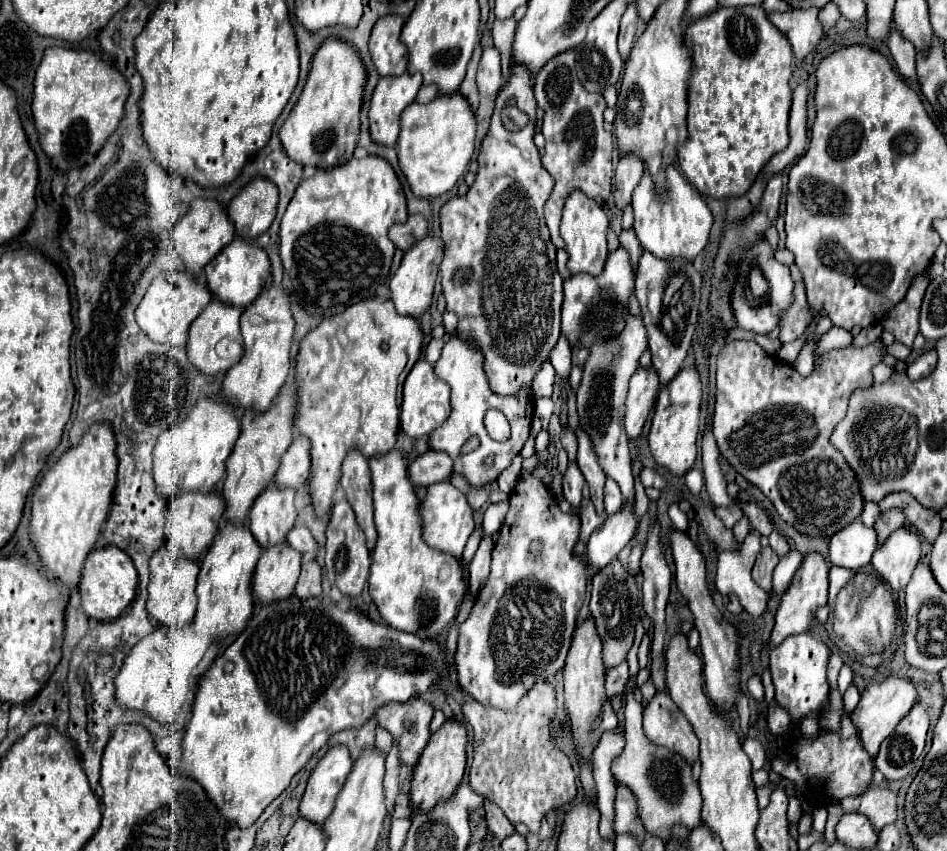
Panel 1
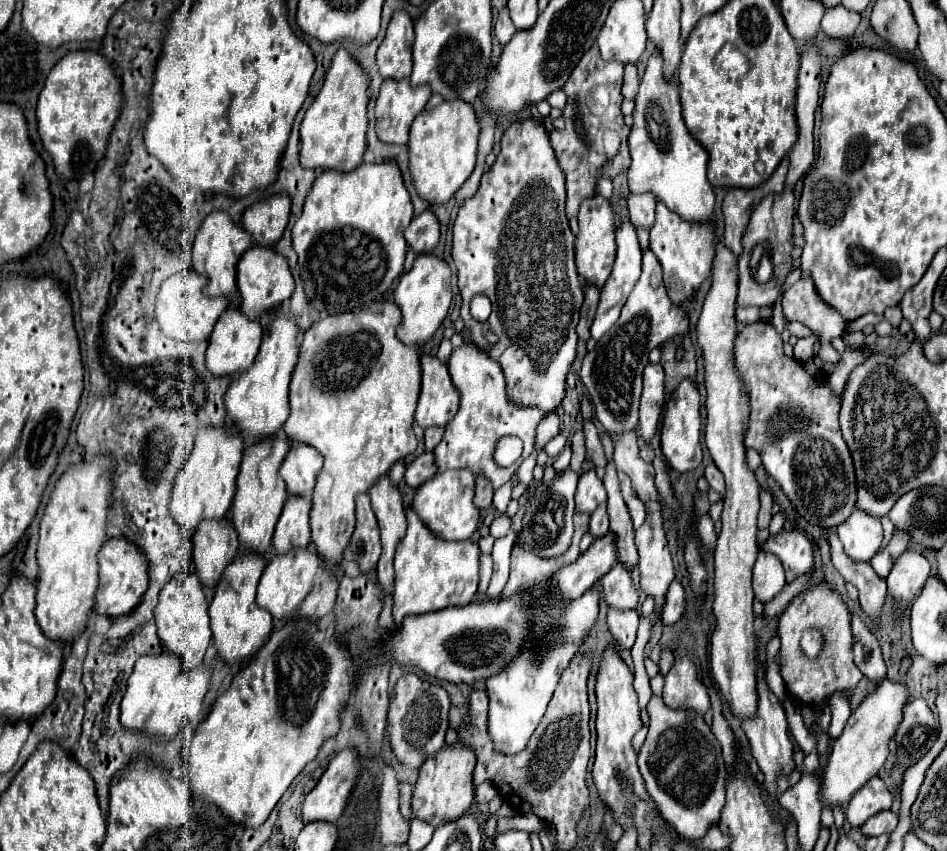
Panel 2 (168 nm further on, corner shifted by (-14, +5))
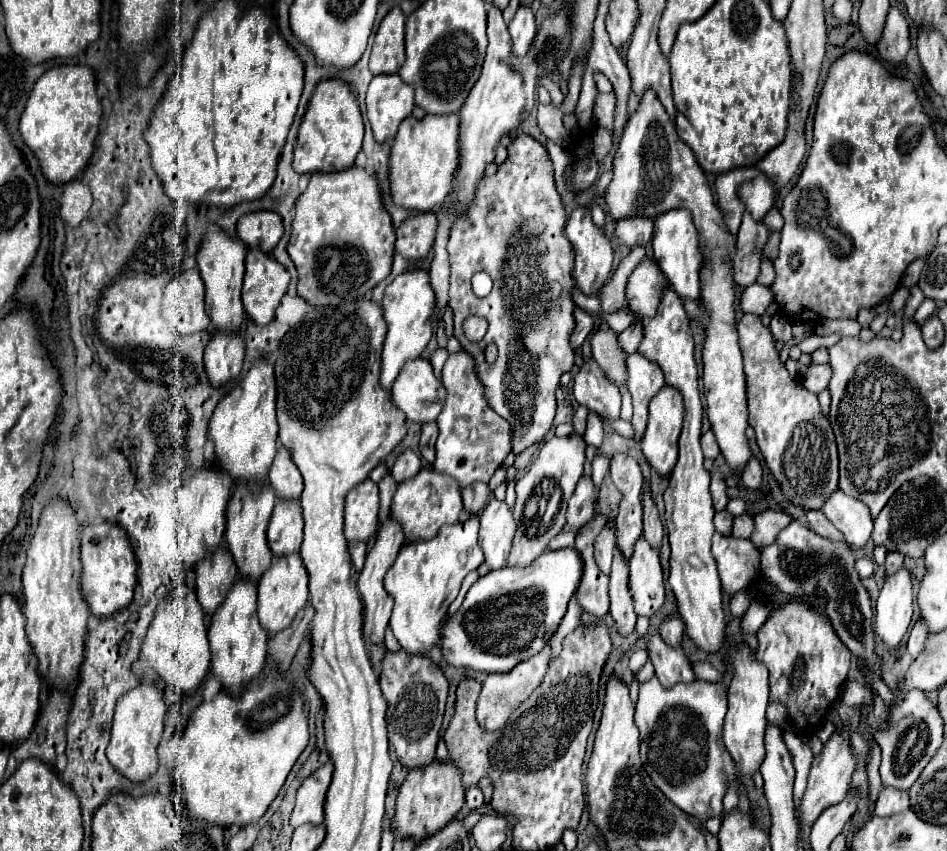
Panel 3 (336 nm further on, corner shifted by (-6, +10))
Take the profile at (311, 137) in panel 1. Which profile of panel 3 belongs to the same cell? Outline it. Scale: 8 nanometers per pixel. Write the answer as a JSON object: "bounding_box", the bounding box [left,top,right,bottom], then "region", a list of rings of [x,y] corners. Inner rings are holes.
{"bounding_box":[293,78,363,174],"region":[[[339,78],[321,80],[309,100],[307,112],[303,116],[297,148],[293,158],[293,168],[299,174],[313,172],[339,172],[353,166],[357,152],[363,142],[363,120],[357,106],[355,92],[351,86]]]}

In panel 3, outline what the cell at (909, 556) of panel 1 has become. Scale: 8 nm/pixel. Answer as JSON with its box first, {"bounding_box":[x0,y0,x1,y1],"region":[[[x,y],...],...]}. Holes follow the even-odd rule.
{"bounding_box":[875,568,913,648],"region":[[[907,568],[897,570],[885,578],[885,584],[877,598],[875,630],[877,636],[889,646],[897,648],[903,634],[909,628],[913,614],[913,586],[911,572]]]}

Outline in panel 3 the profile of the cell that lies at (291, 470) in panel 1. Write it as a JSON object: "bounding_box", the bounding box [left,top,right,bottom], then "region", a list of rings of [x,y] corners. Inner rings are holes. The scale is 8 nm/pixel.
{"bounding_box":[269,448,303,500],"region":[[[279,448],[273,464],[269,466],[269,482],[277,492],[277,498],[287,500],[287,498],[299,498],[303,490],[303,478],[299,468],[295,466],[291,452],[287,448]]]}

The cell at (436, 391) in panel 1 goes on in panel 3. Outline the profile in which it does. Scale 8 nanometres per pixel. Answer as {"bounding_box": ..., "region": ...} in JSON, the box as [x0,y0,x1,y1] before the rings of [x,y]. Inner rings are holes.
{"bounding_box":[391,358,445,422],"region":[[[425,358],[407,360],[391,388],[393,402],[413,422],[433,422],[445,404],[445,388]]]}

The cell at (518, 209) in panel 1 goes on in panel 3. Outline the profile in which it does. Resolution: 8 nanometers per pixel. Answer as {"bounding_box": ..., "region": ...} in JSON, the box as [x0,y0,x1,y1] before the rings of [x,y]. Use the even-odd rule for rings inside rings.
{"bounding_box":[447,134,575,454],"region":[[[519,134],[519,136],[515,136],[515,138],[511,140],[511,144],[507,146],[507,160],[505,160],[503,164],[499,164],[497,172],[495,172],[493,176],[483,176],[483,178],[479,180],[479,184],[477,184],[477,188],[475,188],[475,198],[473,198],[473,202],[467,206],[467,210],[463,210],[463,212],[455,218],[455,222],[453,222],[453,226],[451,226],[451,234],[449,234],[449,244],[447,244],[449,266],[451,266],[451,276],[449,276],[449,284],[451,284],[451,288],[449,288],[449,306],[453,308],[453,314],[455,314],[455,332],[453,332],[453,334],[455,334],[455,338],[461,342],[461,346],[465,348],[465,352],[469,352],[469,354],[475,358],[475,362],[477,362],[477,374],[479,374],[479,380],[481,380],[483,388],[485,388],[487,402],[491,404],[491,408],[493,408],[501,418],[505,418],[505,420],[511,424],[511,430],[513,430],[513,452],[515,452],[515,454],[523,452],[525,448],[529,448],[529,446],[535,444],[535,442],[543,442],[543,438],[545,438],[545,434],[549,432],[549,428],[551,428],[551,424],[553,424],[553,418],[555,418],[555,406],[557,406],[557,404],[555,404],[555,390],[559,388],[559,378],[561,378],[561,374],[565,374],[565,372],[569,372],[569,370],[573,368],[573,348],[571,348],[571,344],[569,344],[569,338],[571,338],[571,334],[573,334],[573,330],[575,330],[575,320],[573,320],[575,302],[573,302],[573,298],[571,298],[571,290],[573,290],[573,286],[575,286],[573,276],[571,276],[575,252],[573,252],[571,242],[569,242],[567,236],[565,236],[565,222],[567,222],[567,212],[565,212],[565,206],[561,204],[561,198],[559,198],[557,190],[555,190],[553,166],[551,166],[551,158],[549,158],[545,146],[543,146],[541,142],[537,142],[535,138],[527,136],[527,134]],[[475,272],[487,272],[487,274],[491,276],[491,280],[493,280],[493,290],[491,290],[491,294],[489,294],[487,298],[475,298],[475,294],[473,294],[473,290],[471,290],[471,276],[473,276]],[[469,316],[481,316],[481,318],[485,318],[485,320],[489,322],[487,334],[485,334],[485,338],[479,340],[479,342],[469,342],[469,340],[465,338],[465,334],[463,334],[463,322],[465,322]],[[489,344],[495,344],[495,346],[497,346],[497,360],[495,360],[493,364],[489,364],[489,362],[485,360],[485,348],[487,348]]]}

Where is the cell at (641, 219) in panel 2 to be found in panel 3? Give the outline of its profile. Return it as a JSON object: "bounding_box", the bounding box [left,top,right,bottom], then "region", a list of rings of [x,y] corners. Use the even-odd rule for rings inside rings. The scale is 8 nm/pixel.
{"bounding_box":[617,216,653,246],"region":[[[631,216],[631,218],[623,218],[617,222],[617,236],[621,240],[621,244],[625,246],[647,246],[647,242],[653,236],[653,218],[649,216]]]}

